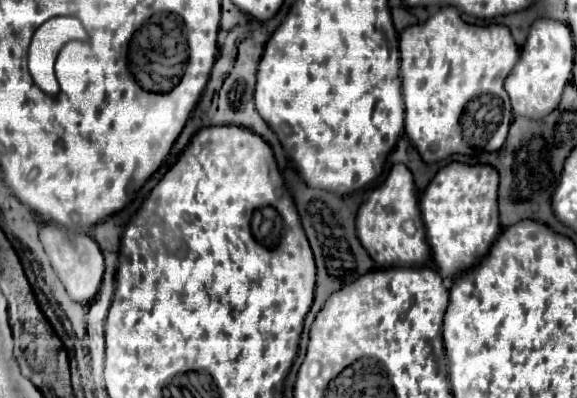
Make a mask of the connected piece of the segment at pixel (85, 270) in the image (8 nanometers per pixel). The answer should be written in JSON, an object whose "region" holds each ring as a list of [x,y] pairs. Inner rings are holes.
{"region":[[[45,223],[39,231],[39,239],[45,247],[45,253],[49,257],[49,263],[53,267],[53,271],[57,273],[59,281],[63,283],[63,287],[67,289],[69,297],[73,301],[79,303],[89,303],[93,301],[95,293],[99,291],[101,285],[101,277],[105,271],[105,263],[103,263],[103,253],[99,249],[99,245],[89,237],[89,235],[75,235],[75,233],[67,233],[67,229],[61,229],[53,223]]]}

